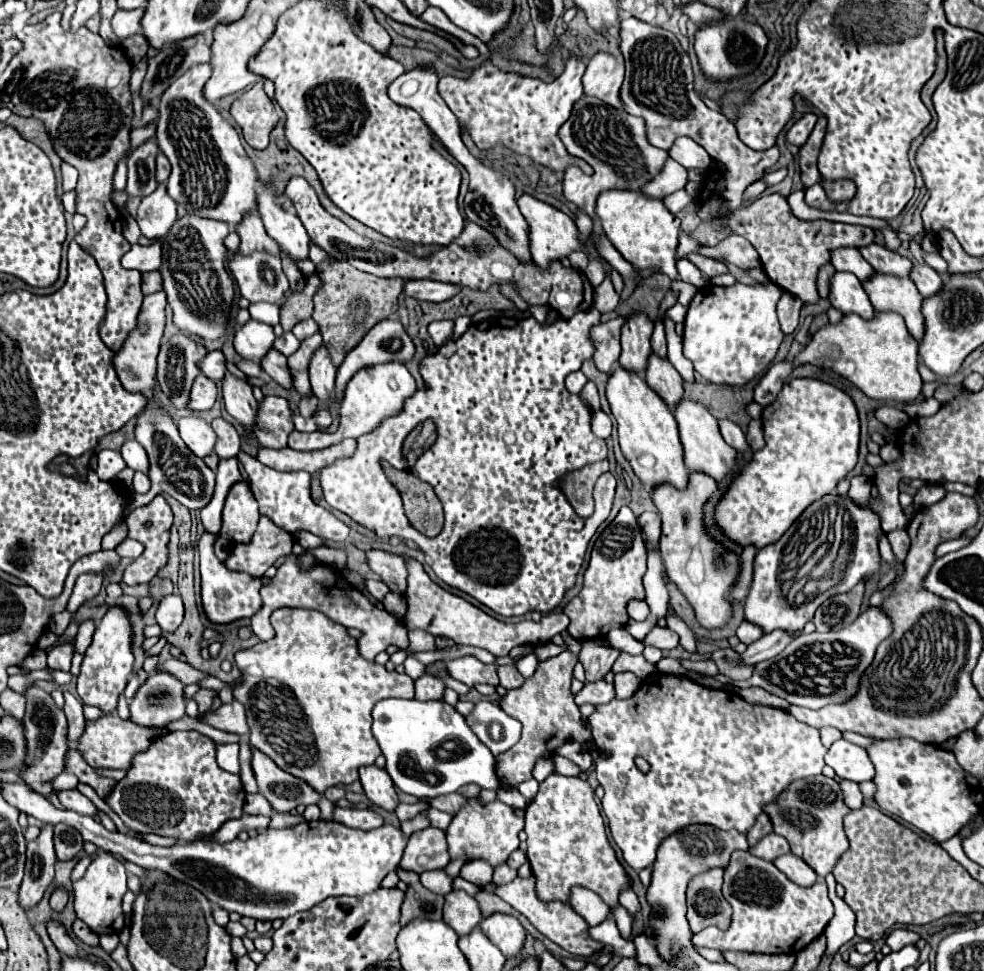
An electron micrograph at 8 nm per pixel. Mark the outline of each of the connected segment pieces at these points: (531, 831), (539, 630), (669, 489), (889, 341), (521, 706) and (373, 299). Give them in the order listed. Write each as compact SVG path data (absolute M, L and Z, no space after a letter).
M549 775L539 783L535 799L525 809L525 833L527 857L537 879L537 895L543 901L567 903L571 887L581 885L599 893L609 907L615 907L619 891L629 887L625 869L619 865L609 845L605 823L587 781L579 777Z
M415 559L407 561L407 591L404 595L407 602L407 612L403 623L408 630L425 629L431 631L435 637L447 637L461 645L473 645L487 649L495 657L507 655L513 647L519 645L541 645L551 641L555 635L563 633L569 625L569 617L565 613L547 613L541 617L539 623L535 621L519 621L519 623L503 623L487 613L483 613L479 607L471 605L463 597L457 597L445 589L441 589L437 583L429 579L429 575L423 571L423 565Z
M691 471L689 483L685 489L675 489L669 483L661 483L659 487L651 489L651 499L659 511L663 533L659 539L659 551L663 557L667 577L681 589L687 601L693 605L699 623L707 629L723 627L731 617L731 605L725 599L731 591L739 575L739 557L735 553L725 551L721 545L711 541L701 525L703 521L703 505L711 501L717 493L717 483L713 477Z
M879 311L873 319L859 319L855 313L845 313L839 323L825 325L813 335L807 347L793 359L771 365L771 369L761 377L753 391L753 401L761 407L767 407L775 401L777 391L791 375L797 365L817 365L829 369L840 377L857 385L869 399L885 401L885 403L913 403L923 387L921 375L917 371L917 341L911 337L907 327L903 327L903 319L893 311Z
M563 651L555 659L539 663L535 675L529 677L523 683L523 687L511 689L507 691L507 695L499 699L499 707L507 715L519 719L523 725L519 743L513 745L507 753L497 757L497 775L501 783L509 787L517 787L521 781L531 779L531 769L535 765L535 759L549 757L551 753L555 753L557 747L561 747L567 741L585 743L591 739L591 731L585 727L579 707L573 701L575 697L569 691L575 663L577 663L577 655L571 651Z
M327 255L327 259L319 263L315 271L321 279L321 287L313 297L313 319L317 321L323 341L331 351L333 363L339 367L339 363L343 363L343 355L347 355L347 351L355 347L355 343L359 343L359 339L375 323L391 317L397 311L399 295L403 291L403 279L379 279L375 275L361 273L355 267L351 267L345 259L333 255Z

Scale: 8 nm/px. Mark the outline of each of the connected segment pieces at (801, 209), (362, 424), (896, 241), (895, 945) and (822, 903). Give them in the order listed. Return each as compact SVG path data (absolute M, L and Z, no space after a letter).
M793 191L787 197L791 205L791 213L801 219L801 221L815 221L815 219L827 219L827 221L841 221L841 223L857 223L857 225L869 225L873 227L873 219L861 219L861 217L849 217L847 213L835 213L835 211L821 211L821 209L811 209L805 203L805 193L803 191Z
M395 361L379 363L357 371L345 389L345 397L341 403L341 427L337 433L343 435L343 439L347 439L347 437L359 437L375 429L383 417L391 417L399 413L407 395L413 395L415 391L417 391L415 379L411 377L411 373L403 363L395 363Z
M883 227L879 229L881 233L883 233L883 237L885 237L885 243L887 243L887 247L891 249L891 251L897 251L897 247L901 245L901 239L897 237L897 231L893 231L891 227Z
M895 929L895 931L891 931L889 937L885 939L885 943L887 943L893 951L903 949L905 945L917 943L917 941L919 941L919 935L913 933L913 931L907 931L907 929Z
M735 851L725 867L723 897L733 907L733 921L727 931L701 931L693 935L699 947L717 951L749 951L749 953L793 953L803 951L817 939L833 917L833 903L827 895L825 881L811 887L799 887L787 879L771 861L753 857L749 851Z

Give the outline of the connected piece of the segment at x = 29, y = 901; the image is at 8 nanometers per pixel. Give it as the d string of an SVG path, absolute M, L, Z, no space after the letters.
M45 823L35 841L27 843L27 865L25 879L19 889L19 903L29 909L37 905L45 893L45 889L53 883L53 865L55 865L55 849L53 849L53 825Z

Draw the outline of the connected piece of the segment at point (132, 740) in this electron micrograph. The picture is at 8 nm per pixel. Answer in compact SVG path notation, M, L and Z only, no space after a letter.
M101 715L99 719L85 723L85 731L77 741L77 749L93 769L127 769L131 767L131 757L139 751L145 751L163 731L167 733L167 729L147 729L131 723L129 719L123 721L119 715Z

